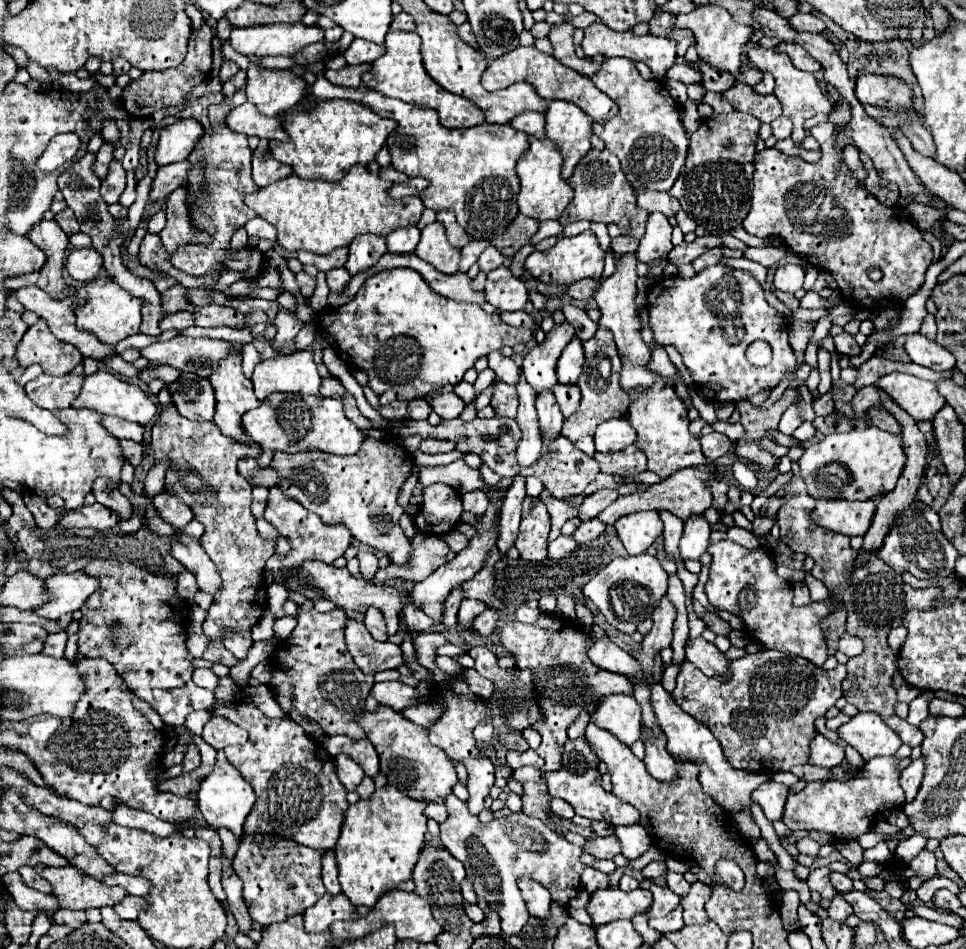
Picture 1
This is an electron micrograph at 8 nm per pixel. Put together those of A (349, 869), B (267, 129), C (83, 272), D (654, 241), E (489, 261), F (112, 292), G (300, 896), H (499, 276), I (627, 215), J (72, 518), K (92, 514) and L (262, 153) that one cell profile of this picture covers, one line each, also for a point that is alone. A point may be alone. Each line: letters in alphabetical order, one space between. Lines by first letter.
A
B
C
D
E
F
G
H
I
J K
L

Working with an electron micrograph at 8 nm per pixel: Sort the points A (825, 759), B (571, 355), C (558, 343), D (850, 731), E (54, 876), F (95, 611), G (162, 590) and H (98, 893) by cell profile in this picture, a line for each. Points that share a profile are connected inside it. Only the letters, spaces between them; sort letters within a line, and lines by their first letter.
A
B
C
D
E H
F G

